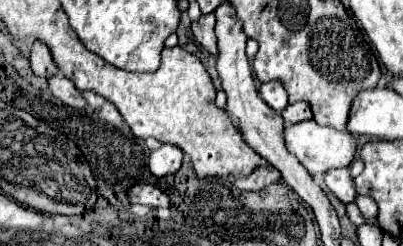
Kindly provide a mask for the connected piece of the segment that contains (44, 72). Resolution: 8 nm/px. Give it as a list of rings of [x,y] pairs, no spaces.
[[[35,41],[31,45],[31,69],[35,75],[41,75],[41,77],[47,77],[47,75],[53,75],[57,73],[57,65],[53,61],[53,55],[51,55],[51,49],[43,43],[43,41]]]

